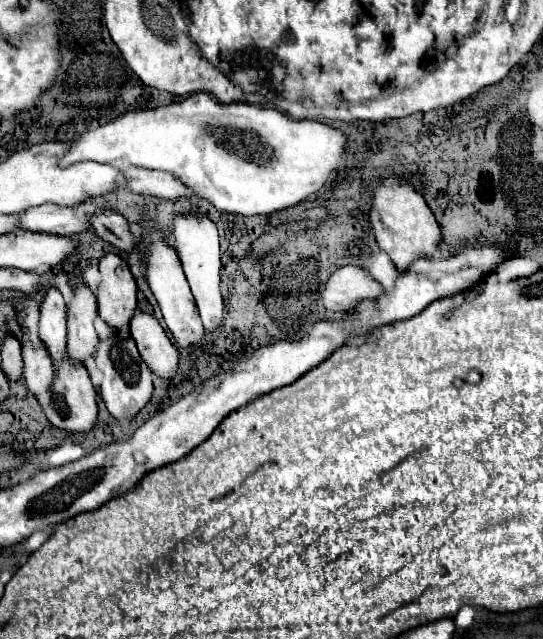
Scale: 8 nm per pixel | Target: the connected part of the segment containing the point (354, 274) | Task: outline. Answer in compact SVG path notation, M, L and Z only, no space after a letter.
M344 266L328 278L322 298L326 310L342 314L344 310L356 306L356 302L364 298L378 298L382 292L384 288L376 280L372 280L368 272L358 266Z

